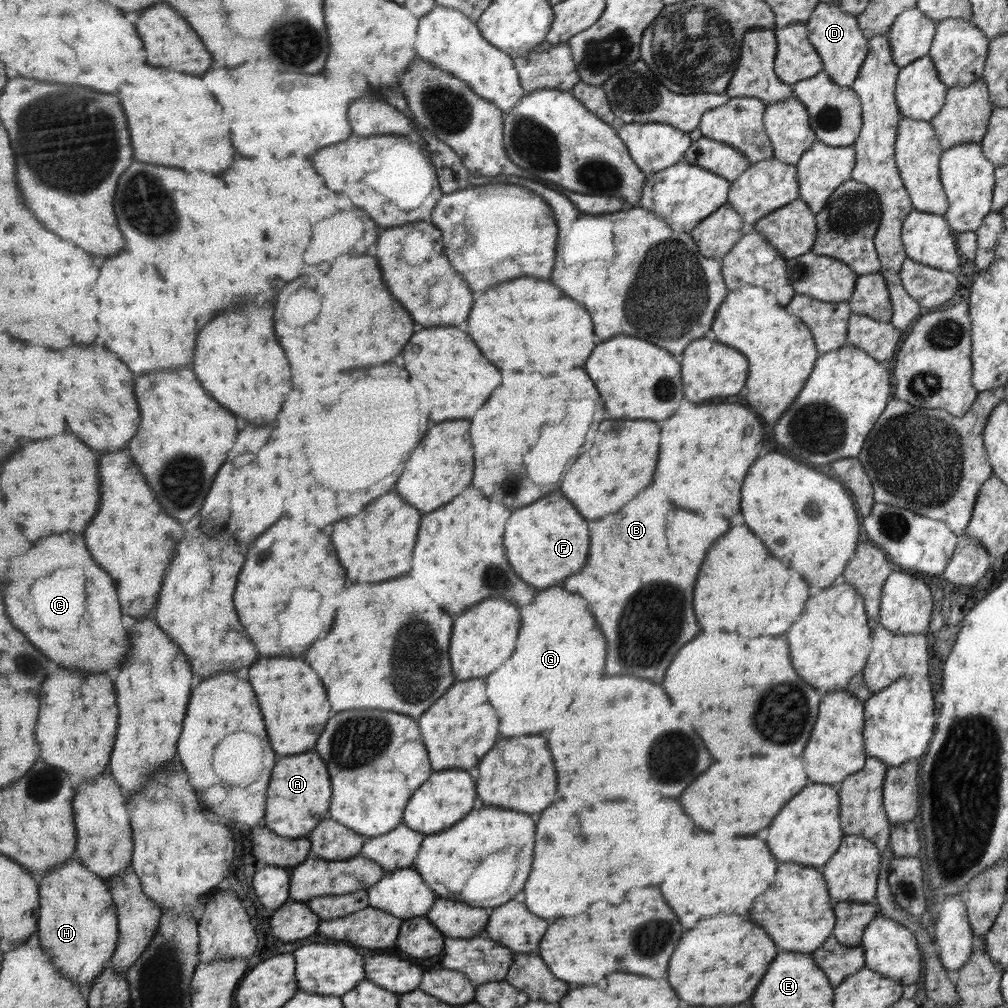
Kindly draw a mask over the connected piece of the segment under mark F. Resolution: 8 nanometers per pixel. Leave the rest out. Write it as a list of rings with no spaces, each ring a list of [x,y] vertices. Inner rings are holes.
[[[553,492],[513,514],[505,532],[505,548],[517,574],[521,574],[529,586],[543,590],[581,572],[589,560],[589,534],[589,522],[577,514],[575,504],[563,492]]]

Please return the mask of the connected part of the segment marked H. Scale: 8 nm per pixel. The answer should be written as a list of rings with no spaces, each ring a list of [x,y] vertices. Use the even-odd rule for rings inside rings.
[[[71,858],[67,864],[47,872],[47,878],[41,880],[41,916],[37,936],[41,936],[41,944],[47,950],[53,950],[53,958],[57,969],[61,969],[67,977],[75,979],[86,992],[97,981],[97,977],[109,966],[112,956],[116,953],[120,940],[120,918],[117,905],[113,899],[111,886],[105,879],[91,871],[83,861]]]

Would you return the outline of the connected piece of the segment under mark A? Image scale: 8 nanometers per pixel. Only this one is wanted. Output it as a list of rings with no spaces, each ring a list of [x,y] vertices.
[[[317,752],[287,756],[277,762],[273,772],[273,782],[269,788],[269,804],[267,804],[267,826],[277,830],[277,834],[285,838],[299,838],[309,834],[321,820],[331,818],[331,776],[327,772],[327,764]]]

